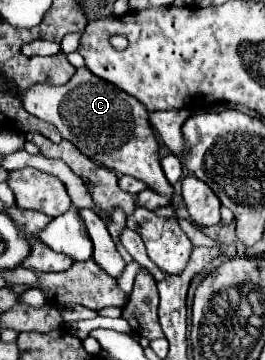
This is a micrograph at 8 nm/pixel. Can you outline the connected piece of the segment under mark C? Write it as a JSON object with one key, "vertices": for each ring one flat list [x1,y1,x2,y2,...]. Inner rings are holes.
{"vertices":[[79,68,65,86,35,84,23,94,25,110,49,124,55,124,59,134,73,142,93,162,143,180,151,190,173,196,173,186,163,174,159,142,149,122,149,114,141,102,117,86,93,76,87,68]]}

